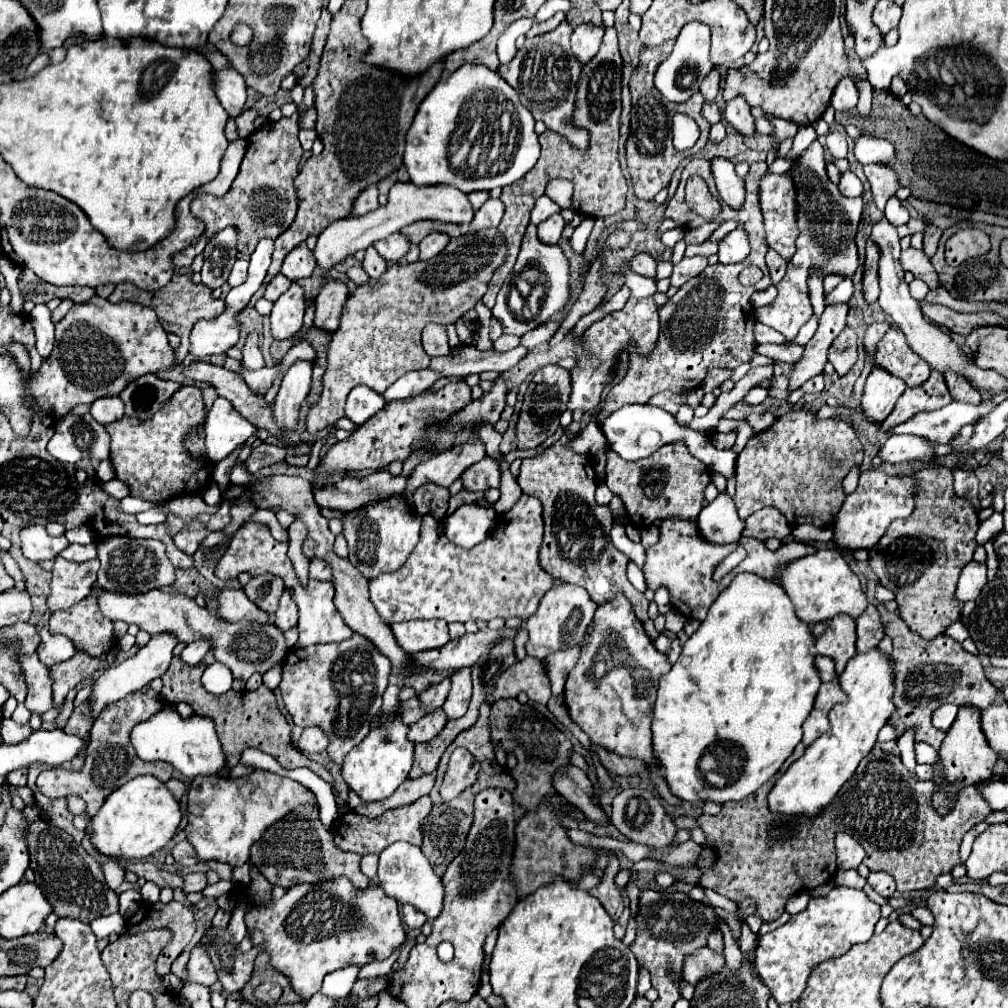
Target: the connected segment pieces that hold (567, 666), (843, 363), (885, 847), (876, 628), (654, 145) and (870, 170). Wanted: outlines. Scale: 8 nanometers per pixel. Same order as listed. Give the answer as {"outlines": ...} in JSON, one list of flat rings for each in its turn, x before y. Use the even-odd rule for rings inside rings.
{"outlines":[[[579,642,573,650,559,650,557,654,551,654,549,658,543,660,547,678,549,678,549,682,551,682,551,692,553,692,553,696,559,696,559,694,563,692,565,678,567,678,569,670,577,664,579,652,581,652,581,642]],[[845,328,833,340,829,348,829,362,835,366,835,372,839,376,845,376,845,372,849,372,857,362,857,334,851,328]],[[877,746,859,764,853,778,845,782,841,794,821,818,769,814,767,794,775,780,777,778,771,778,741,802,725,802,717,816,703,814,697,820,707,834,707,848,717,854,715,868,703,874,701,884,735,902,753,898,763,922,777,920,785,912,785,900,795,892,817,888,833,878,835,832,847,830,847,834,853,834,853,838,865,848,863,863,869,870,887,872,895,878,899,892,913,892,935,886,939,874,961,864,959,848,963,834,991,814,985,798,979,798,977,788,969,786,969,790,963,790,961,798,957,798,955,810,947,816,940,816,929,804,933,782,919,780,915,772,909,772,901,764,899,756,891,756]],[[869,604,865,614,857,618,857,654,877,648,883,636,885,634,883,634,883,624,879,620,879,612,875,606]],[[669,40,669,42,665,42,661,46,655,46,655,48,643,48,641,54,639,54,639,64,633,70,633,76,629,80,633,108,631,108,631,132,629,132,629,138,627,138,627,144,625,144,625,156,627,156,629,174,633,178,633,190,635,190,635,196,639,200,651,200,661,188,669,186,669,180,671,180,675,168,679,166,679,162,685,160,687,156,693,156,701,148,705,148,707,138,709,138,711,124,701,116,701,104,703,104,701,94,695,94,693,98,689,98,683,104,673,104,673,102,665,100,661,96,661,92,653,86,653,74,655,74,657,66,669,56,673,44,675,44,675,40],[677,112,683,112,683,114,691,116,701,128,701,136,699,136,697,144,691,150,685,150,685,152,677,152,673,148,673,142,671,142,671,120]],[[867,164,863,166,863,174,871,184,873,202,879,210,885,208,887,200,897,192,897,176,885,164]]]}

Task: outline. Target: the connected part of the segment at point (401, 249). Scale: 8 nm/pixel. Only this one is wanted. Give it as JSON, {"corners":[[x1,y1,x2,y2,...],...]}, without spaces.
{"corners":[[395,232,395,234,387,236,387,238,383,238,381,242,377,242,377,244,375,244,375,250,377,250,387,262,397,262,397,260,401,260,401,258,407,254,409,246,411,246,409,240,407,240,407,238,401,238,401,234]]}

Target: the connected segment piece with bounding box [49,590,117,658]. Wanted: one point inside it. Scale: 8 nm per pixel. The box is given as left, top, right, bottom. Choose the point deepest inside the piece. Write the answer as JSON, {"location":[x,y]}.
{"location":[82,624]}

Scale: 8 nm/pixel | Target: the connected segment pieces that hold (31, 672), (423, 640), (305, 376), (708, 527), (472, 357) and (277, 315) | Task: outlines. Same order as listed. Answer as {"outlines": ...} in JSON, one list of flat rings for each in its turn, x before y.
{"outlines":[[[37,652,33,654,17,654,21,664,21,672,27,680,27,698,25,706,31,712,43,714,53,708,52,681,49,678,49,668,39,660]],[[407,620,391,624,393,634,405,652,417,654,433,650,449,642,449,630,445,620]],[[307,360,293,362,273,402,273,414,277,414,277,422,281,422,281,426,285,426,287,432,293,432,297,428,297,414,301,402,307,398,311,388,311,370,313,362]],[[719,494,713,502,709,502,697,518,701,536,707,542,713,544,731,544,737,542,743,534,745,522,737,516,737,508,733,504,733,498,725,494]],[[517,346,509,352,497,352,495,348,489,348,485,352,471,348,461,348,455,356,441,356,431,360,431,370,441,372,443,376,467,376,467,374,481,374,485,370,495,370,503,374,505,370,513,368,523,356,527,354,527,348]],[[291,284,291,288,275,302,271,312,271,336,275,340,287,340,295,336,303,326,305,316,305,296,299,284]]]}

